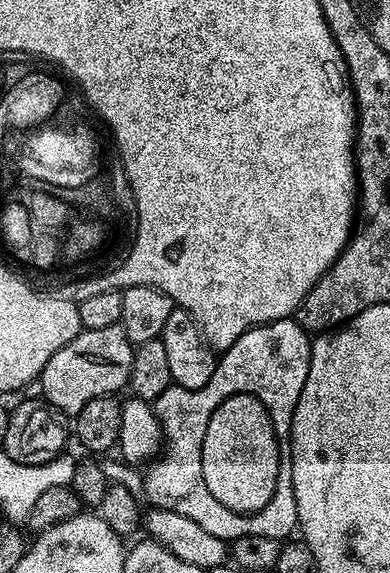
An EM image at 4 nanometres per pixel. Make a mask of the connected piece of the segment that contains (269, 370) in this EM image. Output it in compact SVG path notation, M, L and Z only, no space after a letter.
M294 318L272 320L268 324L257 324L246 330L246 334L242 334L242 338L234 342L234 346L219 353L216 369L206 386L198 390L175 386L165 390L154 402L162 433L162 451L147 465L143 499L148 499L148 504L153 508L172 510L198 522L207 533L227 542L242 538L243 535L261 535L281 542L287 541L297 531L300 522L298 502L294 498L291 451L284 450L280 453L280 469L273 497L260 512L244 515L222 506L206 490L202 476L202 444L207 423L214 410L224 399L236 394L253 395L260 399L262 406L269 412L278 440L287 441L292 434L294 406L298 406L298 398L302 398L306 374L310 374L311 353L310 334L298 321Z

